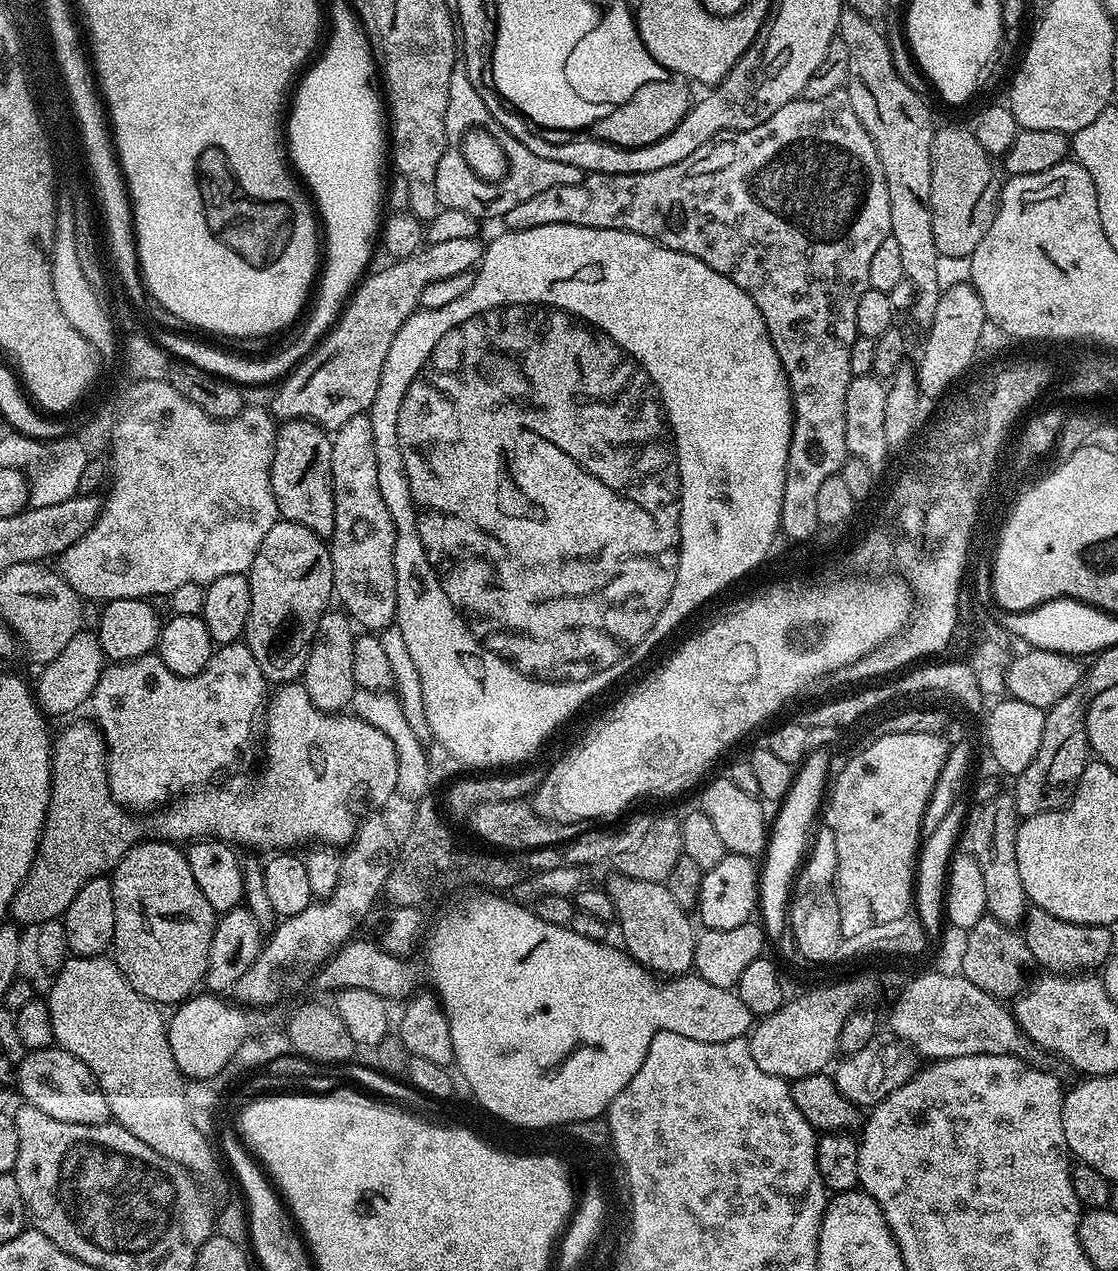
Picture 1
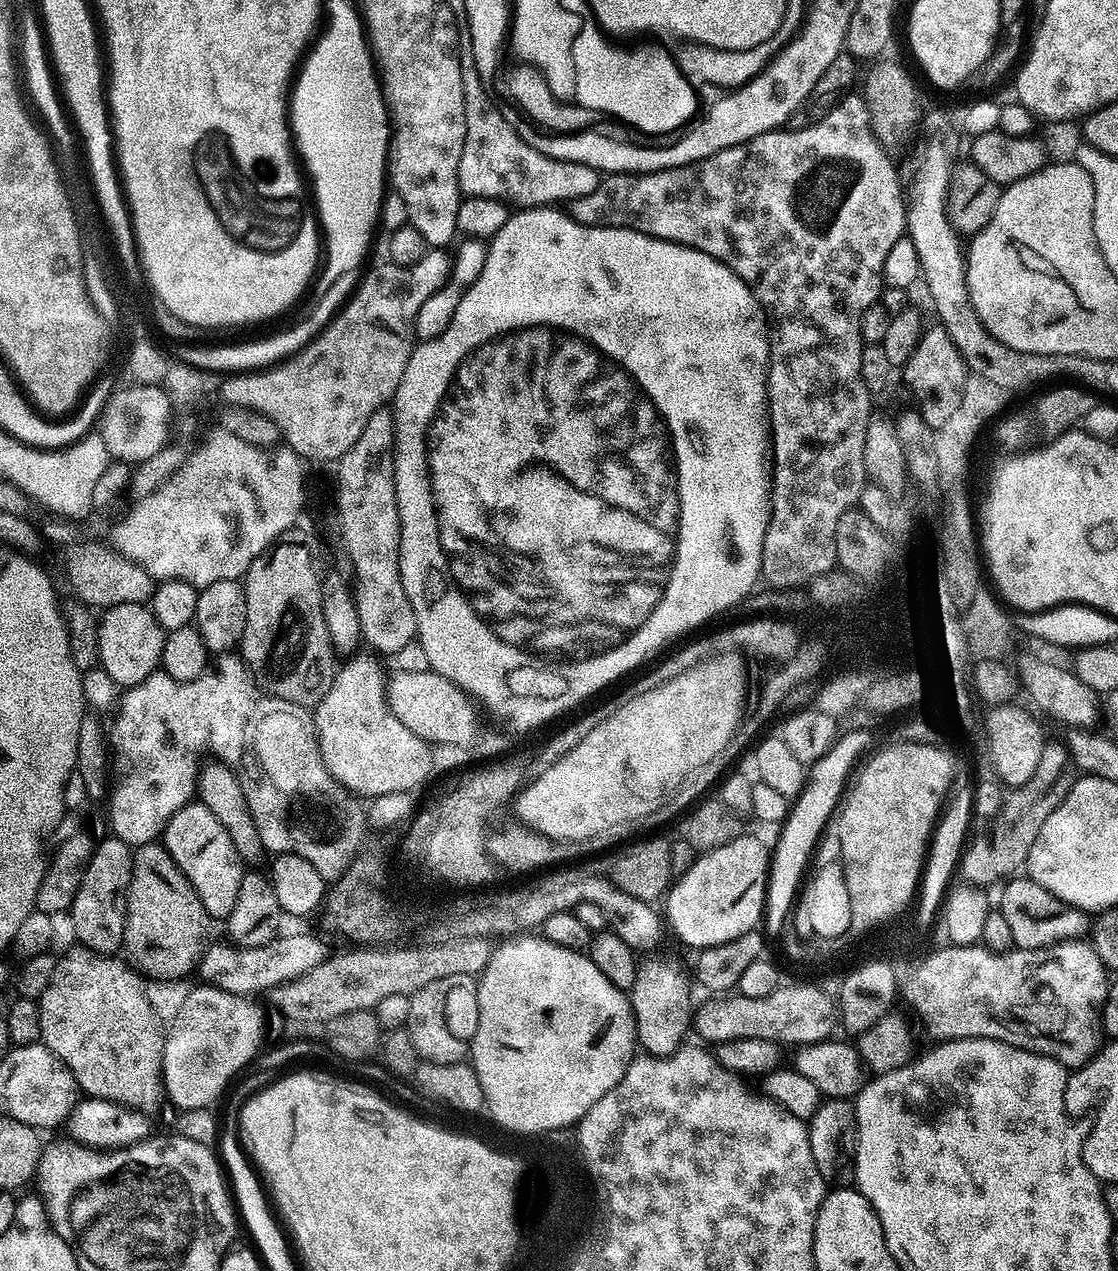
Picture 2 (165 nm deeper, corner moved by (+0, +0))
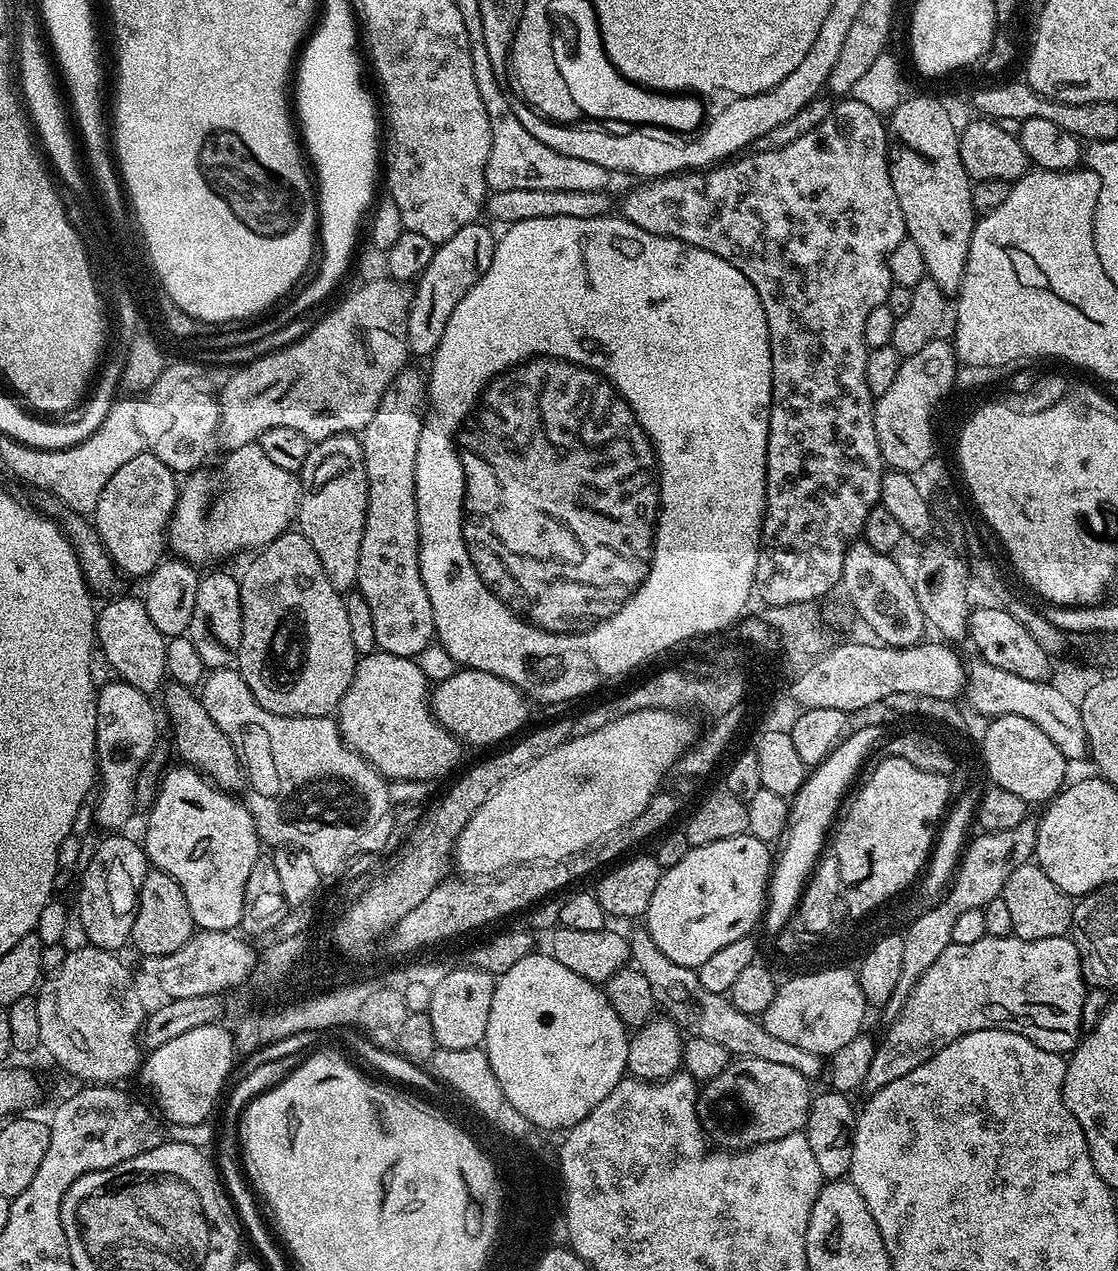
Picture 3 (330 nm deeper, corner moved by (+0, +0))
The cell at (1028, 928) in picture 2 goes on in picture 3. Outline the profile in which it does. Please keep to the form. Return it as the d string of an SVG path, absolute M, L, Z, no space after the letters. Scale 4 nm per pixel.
M1035 862L1018 866L1010 878L1006 878L1006 886L1002 893L1006 907L1010 913L1012 935L1020 940L1037 940L1038 938L1058 938L1068 936L1072 926L1073 897L1068 896Z

